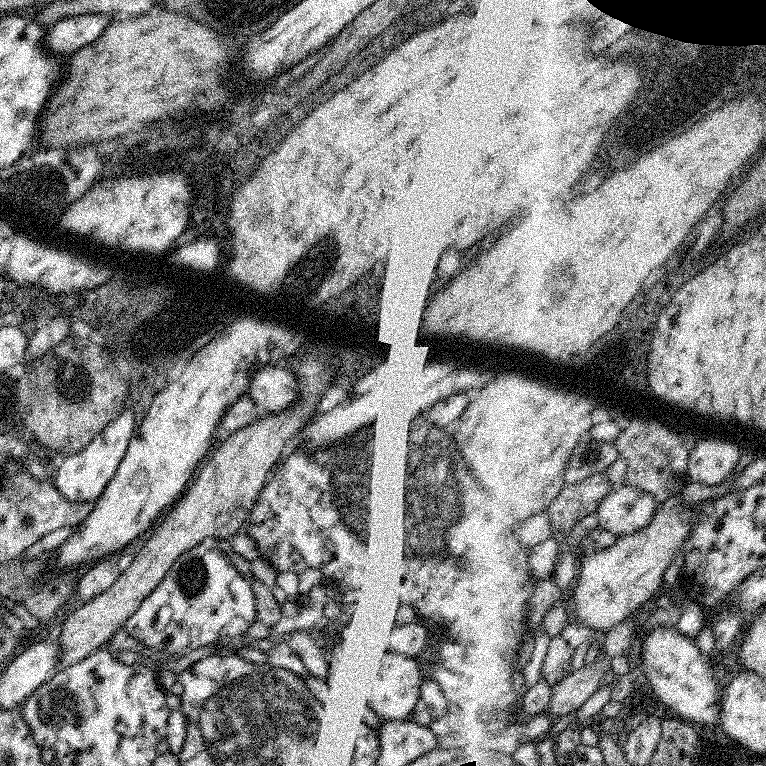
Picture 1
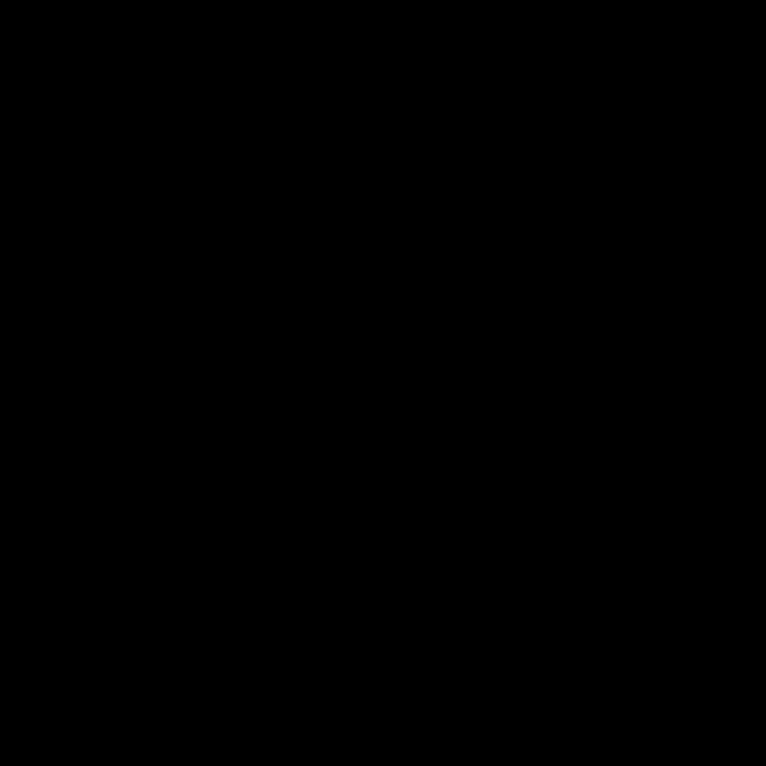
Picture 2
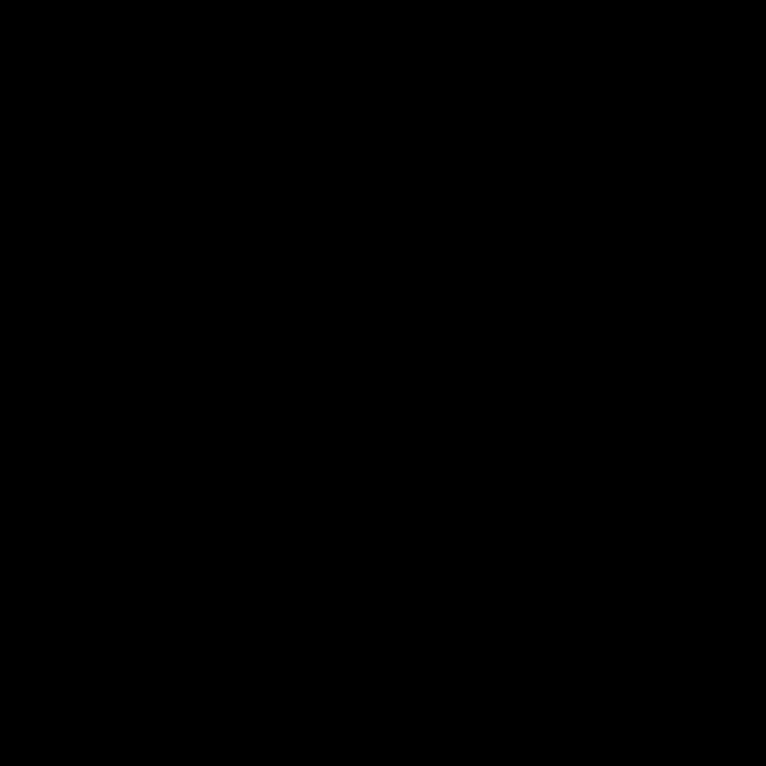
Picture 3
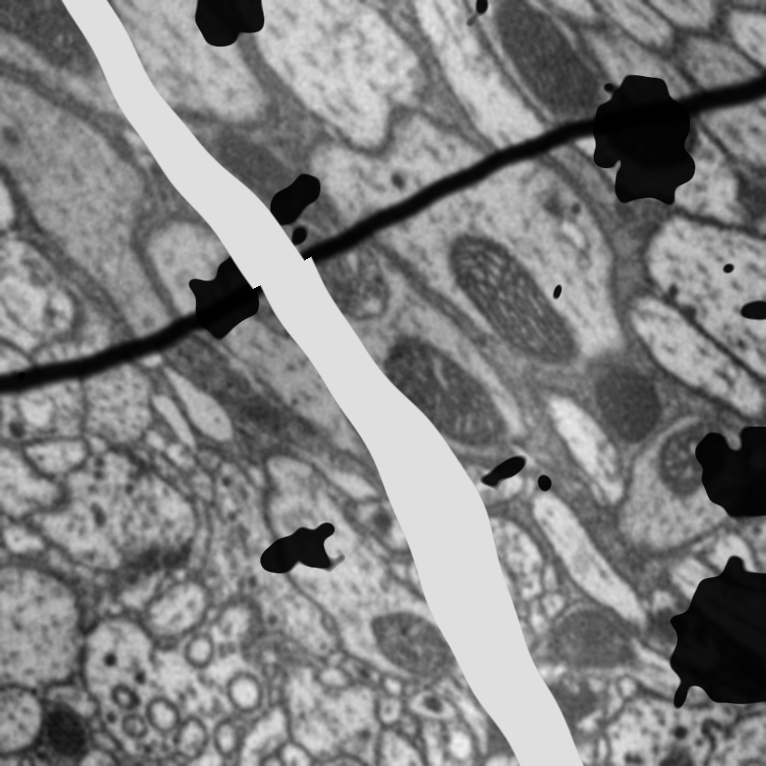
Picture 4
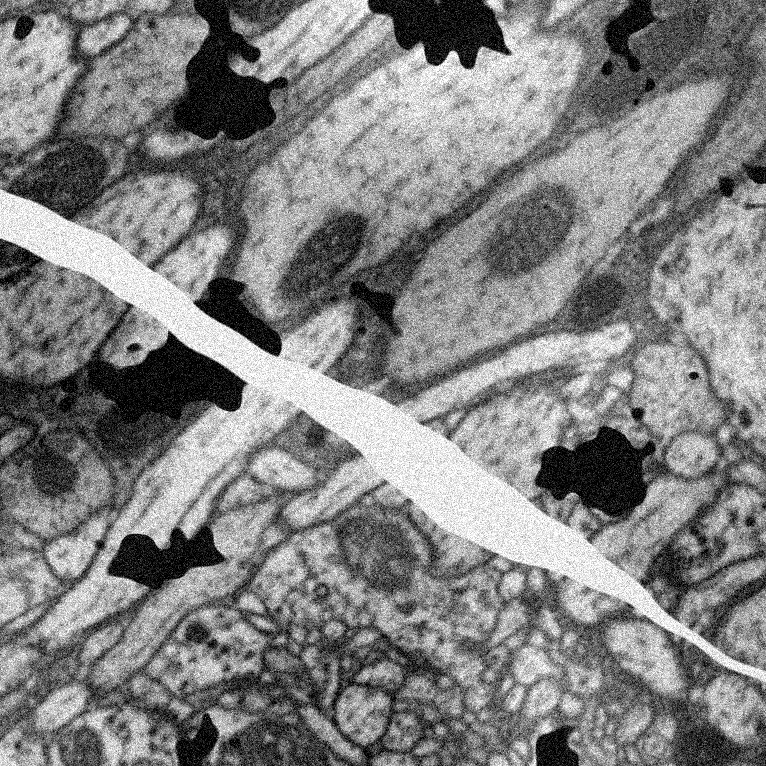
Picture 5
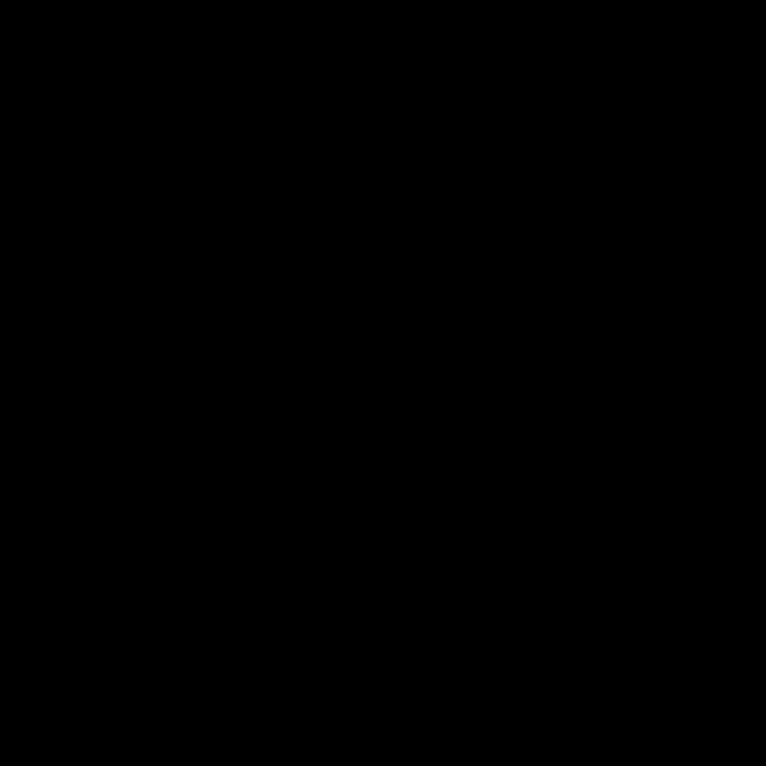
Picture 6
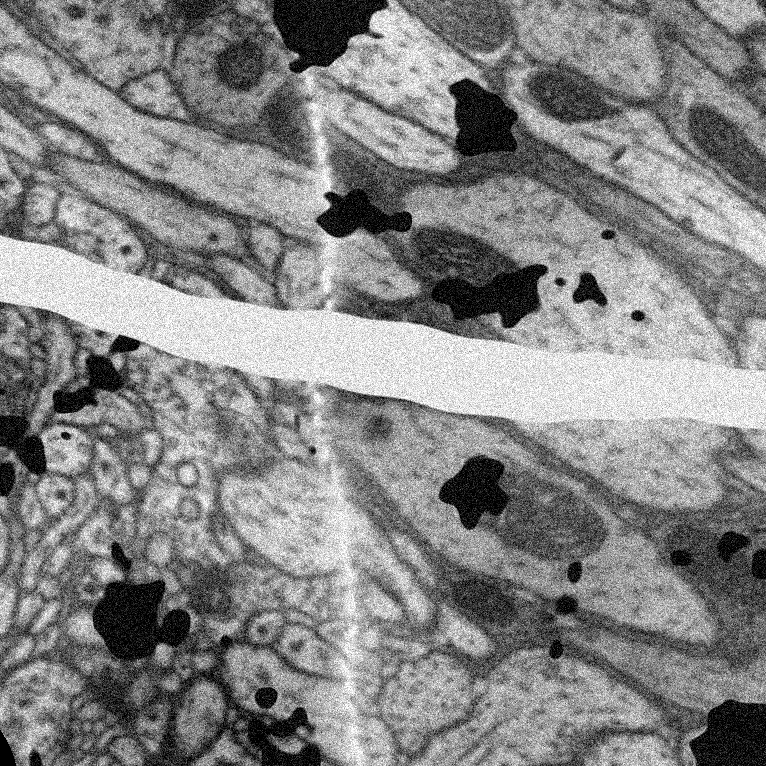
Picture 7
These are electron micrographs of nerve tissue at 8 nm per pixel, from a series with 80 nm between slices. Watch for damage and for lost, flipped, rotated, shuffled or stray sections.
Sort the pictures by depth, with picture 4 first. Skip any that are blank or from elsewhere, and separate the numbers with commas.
4, 7, 5, 1

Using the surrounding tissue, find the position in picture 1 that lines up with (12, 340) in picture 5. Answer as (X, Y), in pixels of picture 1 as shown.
(20, 256)

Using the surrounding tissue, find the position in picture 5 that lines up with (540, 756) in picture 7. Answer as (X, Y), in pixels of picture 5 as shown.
(759, 301)

